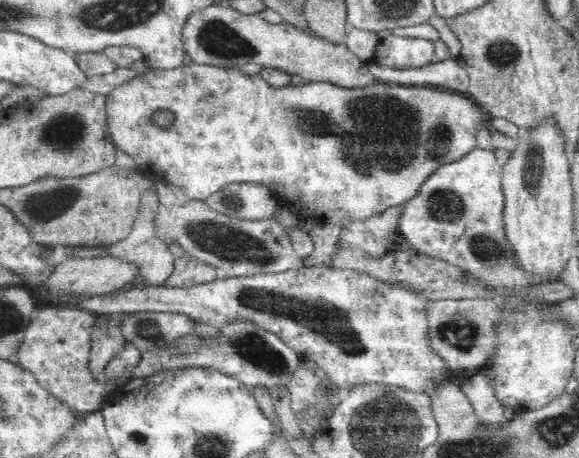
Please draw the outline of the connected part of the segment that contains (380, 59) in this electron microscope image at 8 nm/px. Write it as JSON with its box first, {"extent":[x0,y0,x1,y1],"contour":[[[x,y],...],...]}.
{"extent":[372,34,435,69],"contour":[[[391,34],[379,42],[372,61],[392,69],[421,68],[432,63],[434,52],[435,45],[430,40]]]}

